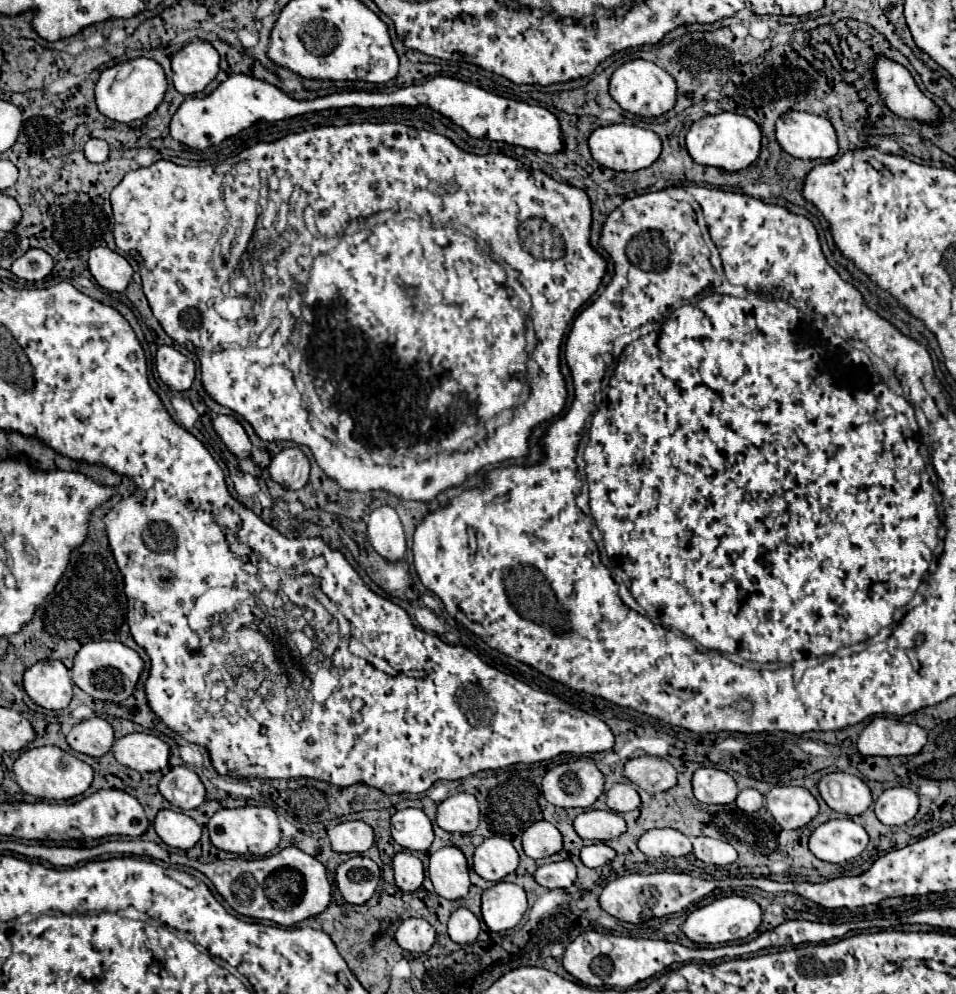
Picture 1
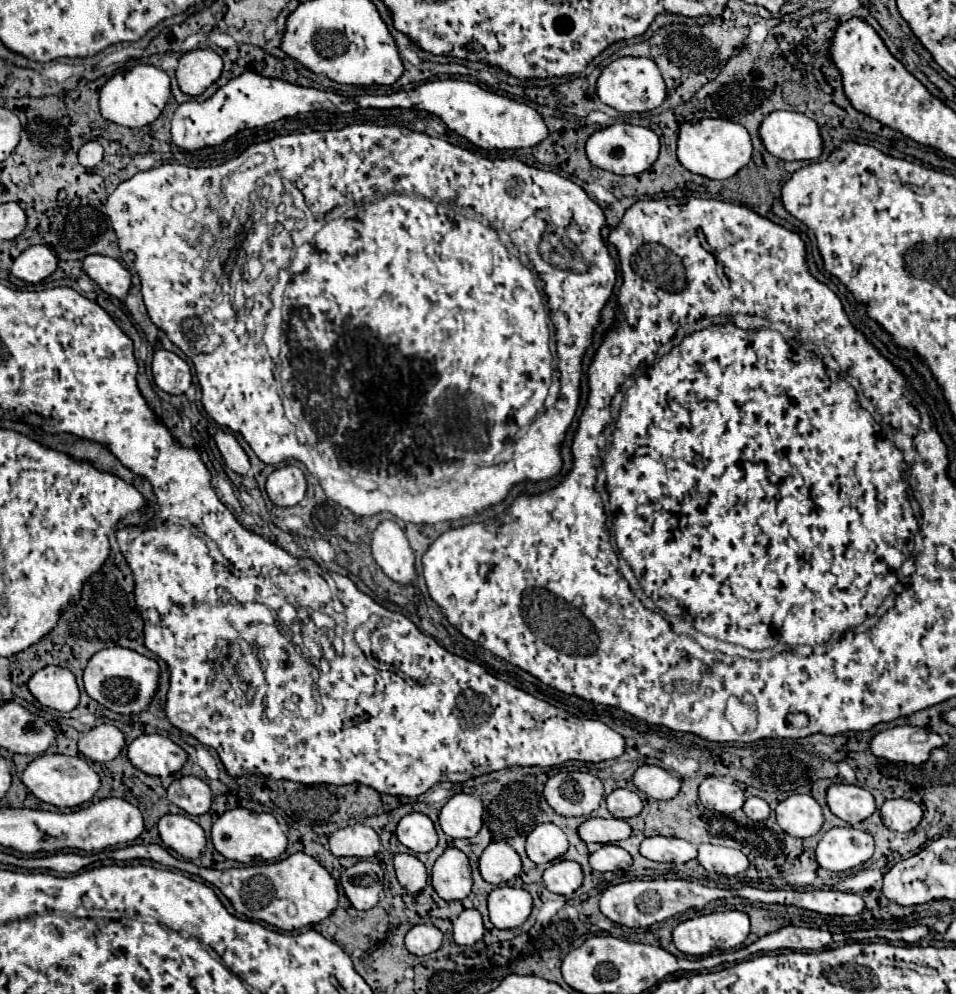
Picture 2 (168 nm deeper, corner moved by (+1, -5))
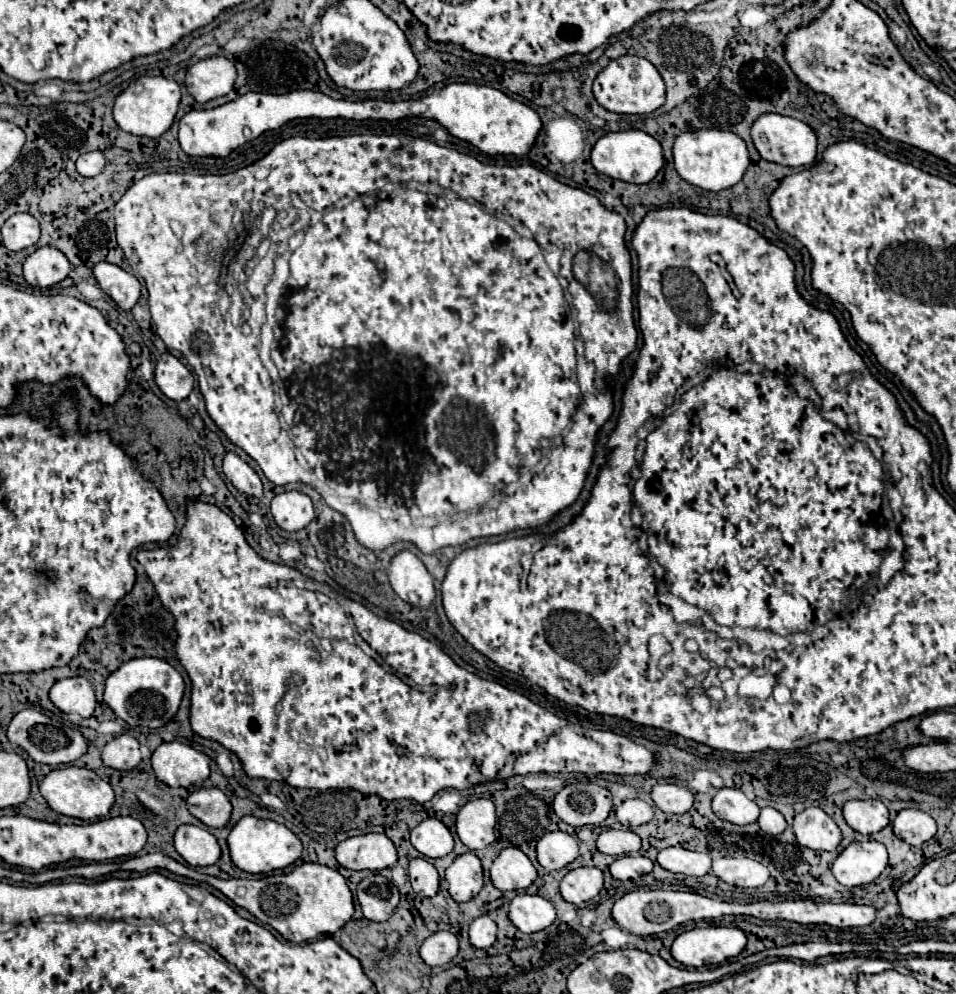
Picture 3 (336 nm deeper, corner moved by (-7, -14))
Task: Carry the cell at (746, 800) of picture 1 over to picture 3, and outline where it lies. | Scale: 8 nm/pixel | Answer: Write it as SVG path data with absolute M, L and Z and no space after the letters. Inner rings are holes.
M762 808L758 824L760 824L762 832L766 832L770 836L782 834L786 830L786 820L784 820L784 816L776 808Z

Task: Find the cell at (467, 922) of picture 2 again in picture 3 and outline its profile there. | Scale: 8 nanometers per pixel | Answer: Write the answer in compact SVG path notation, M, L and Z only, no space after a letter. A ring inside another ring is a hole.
M480 916L470 924L468 936L470 936L472 946L490 948L496 942L496 932L498 932L496 922L492 918L488 918L488 916Z

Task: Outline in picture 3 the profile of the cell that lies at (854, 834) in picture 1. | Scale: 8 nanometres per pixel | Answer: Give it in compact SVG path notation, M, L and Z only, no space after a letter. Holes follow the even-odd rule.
M852 842L834 862L832 872L836 880L844 886L860 886L876 880L888 866L888 852L884 844Z

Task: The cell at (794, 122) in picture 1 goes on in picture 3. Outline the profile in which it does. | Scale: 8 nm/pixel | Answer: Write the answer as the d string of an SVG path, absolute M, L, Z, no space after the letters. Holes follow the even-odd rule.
M766 112L758 116L758 120L754 120L750 128L750 138L758 154L768 162L782 164L782 166L812 166L816 160L816 136L808 124L796 118Z

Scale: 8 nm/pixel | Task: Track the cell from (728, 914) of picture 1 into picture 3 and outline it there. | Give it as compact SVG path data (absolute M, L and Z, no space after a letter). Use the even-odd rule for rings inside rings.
M710 926L694 928L680 934L670 952L674 960L686 968L700 968L704 964L720 964L738 956L746 948L746 934L740 928Z

